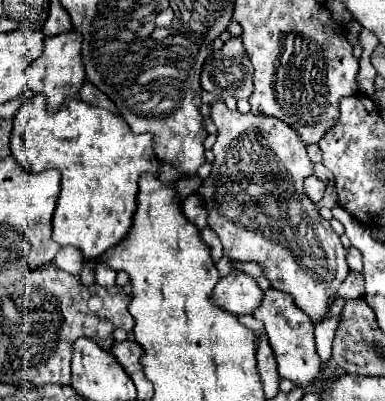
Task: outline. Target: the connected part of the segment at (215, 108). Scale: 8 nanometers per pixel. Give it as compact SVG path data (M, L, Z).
M223 99L213 101L211 119L217 125L213 171L195 193L205 201L207 225L221 239L223 257L257 263L273 289L289 291L295 305L319 323L349 267L339 235L305 197L303 179L313 173L305 143L281 119L229 111Z

